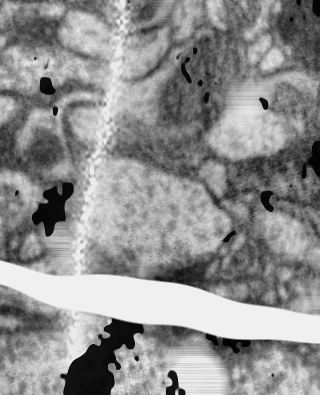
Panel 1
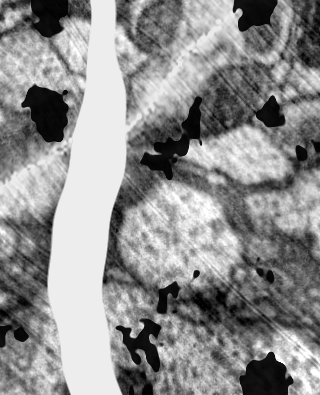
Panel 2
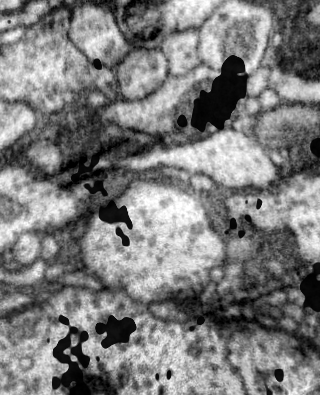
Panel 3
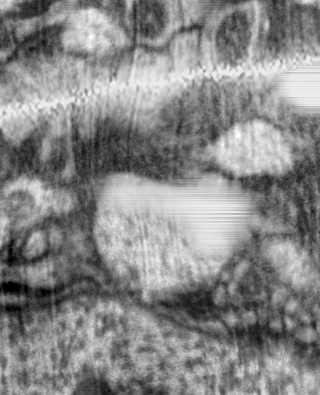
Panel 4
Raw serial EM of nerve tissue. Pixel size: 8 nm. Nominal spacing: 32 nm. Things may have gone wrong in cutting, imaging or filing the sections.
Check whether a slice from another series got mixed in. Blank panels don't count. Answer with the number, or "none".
none

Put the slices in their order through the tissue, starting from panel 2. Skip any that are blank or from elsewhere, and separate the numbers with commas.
2, 3, 4, 1

